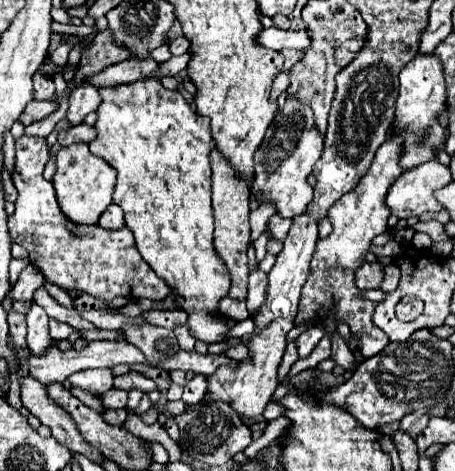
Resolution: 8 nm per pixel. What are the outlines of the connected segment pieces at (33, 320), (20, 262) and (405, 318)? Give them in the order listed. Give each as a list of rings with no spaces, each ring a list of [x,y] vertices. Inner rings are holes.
[[[34,304],[30,308],[30,312],[26,314],[26,318],[28,318],[28,334],[26,334],[28,350],[34,356],[42,356],[52,346],[52,338],[48,332],[48,316],[46,316],[44,308]]]
[[[14,258],[10,262],[10,282],[14,284],[18,280],[18,274],[28,266],[28,258]]]
[[[405,296],[395,307],[395,313],[398,319],[403,322],[412,322],[422,314],[422,300],[414,296]]]

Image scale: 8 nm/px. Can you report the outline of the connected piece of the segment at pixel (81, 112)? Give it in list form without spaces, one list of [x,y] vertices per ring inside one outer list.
[[[82,84],[82,86],[76,86],[72,92],[70,92],[70,108],[68,108],[68,114],[66,118],[70,120],[72,126],[76,124],[82,124],[84,116],[94,112],[100,104],[100,94],[98,94],[98,88],[92,86],[92,84]]]

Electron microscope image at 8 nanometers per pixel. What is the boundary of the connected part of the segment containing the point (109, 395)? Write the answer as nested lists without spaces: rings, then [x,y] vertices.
[[[110,388],[108,392],[98,394],[98,398],[100,398],[100,402],[102,402],[104,412],[106,412],[106,410],[118,410],[118,408],[126,408],[128,392],[118,390],[118,388]]]

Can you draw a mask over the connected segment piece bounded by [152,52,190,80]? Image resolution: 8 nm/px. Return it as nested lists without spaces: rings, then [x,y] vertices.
[[[186,52],[186,54],[182,54],[182,56],[172,56],[172,58],[166,60],[164,64],[160,64],[158,72],[156,72],[152,78],[160,80],[160,78],[164,78],[164,76],[176,76],[180,70],[186,68],[186,62],[190,62],[190,52]]]

